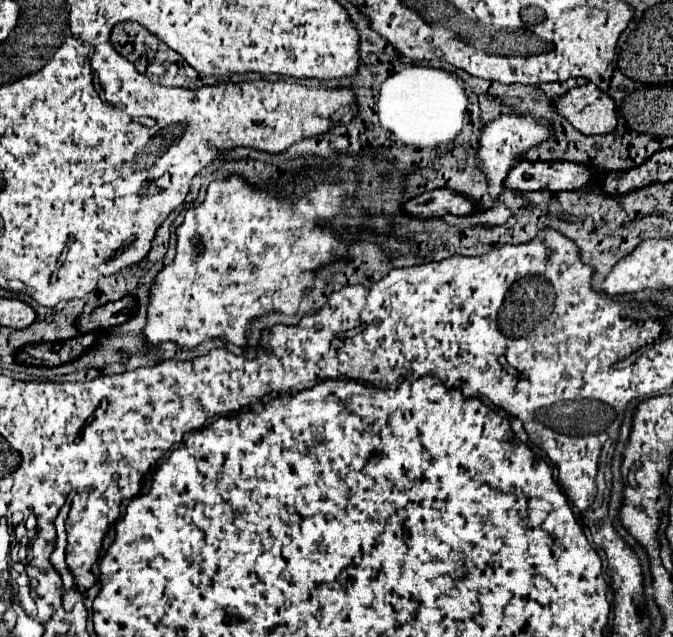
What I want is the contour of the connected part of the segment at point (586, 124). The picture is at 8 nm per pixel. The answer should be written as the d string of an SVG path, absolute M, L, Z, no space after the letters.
M594 83L578 85L552 99L552 109L584 135L610 133L618 123L612 97L600 91Z

